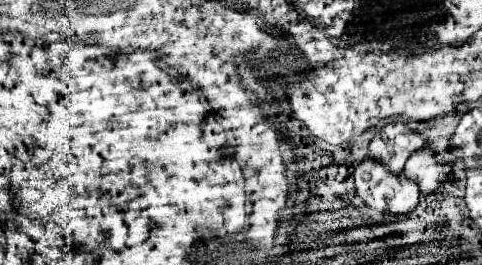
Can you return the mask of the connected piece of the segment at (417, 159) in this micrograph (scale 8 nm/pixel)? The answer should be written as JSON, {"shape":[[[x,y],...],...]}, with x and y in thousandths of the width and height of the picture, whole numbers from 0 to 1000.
{"shape":[[[884,551],[867,574],[859,574],[838,634],[838,664],[855,664],[859,679],[871,679],[871,709],[880,732],[888,725],[905,725],[913,709],[913,694],[929,672],[929,657],[938,649],[934,619],[909,611],[900,596],[900,558]]]}

